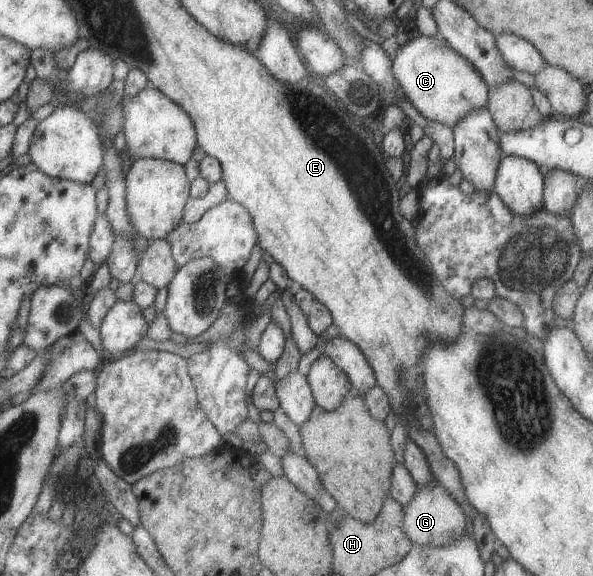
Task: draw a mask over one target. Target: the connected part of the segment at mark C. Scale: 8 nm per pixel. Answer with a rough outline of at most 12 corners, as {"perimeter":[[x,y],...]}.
{"perimeter":[[439,36],[392,59],[402,94],[426,121],[453,127],[486,107],[488,85]]}

